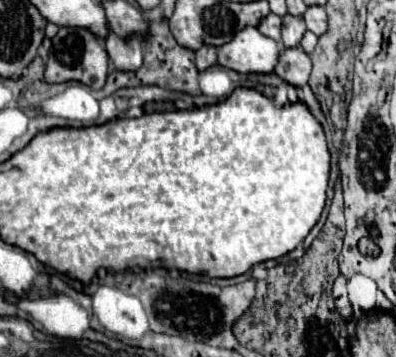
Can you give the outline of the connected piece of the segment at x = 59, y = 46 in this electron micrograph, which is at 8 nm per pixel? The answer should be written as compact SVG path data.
M60 27L58 35L52 39L52 49L46 65L46 81L62 83L62 81L80 81L92 89L102 89L108 75L108 53L102 47L100 39L88 29L80 27Z

